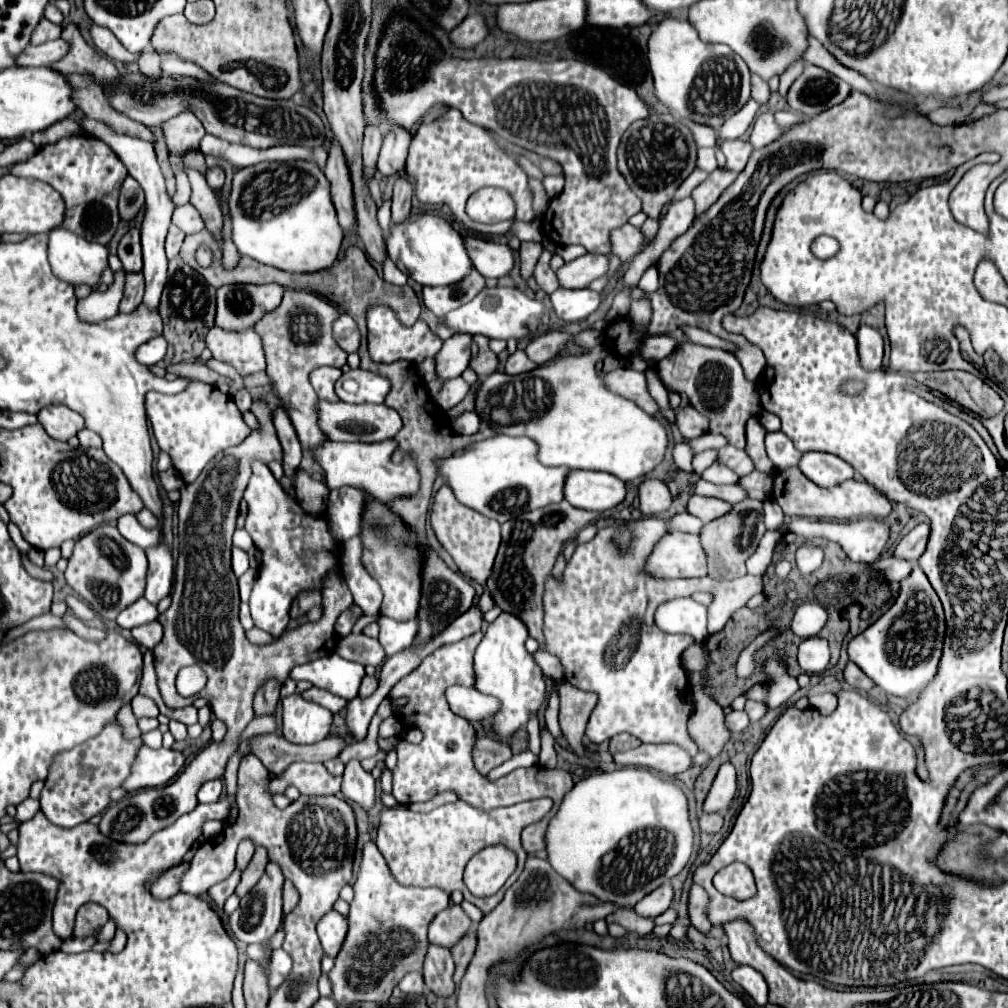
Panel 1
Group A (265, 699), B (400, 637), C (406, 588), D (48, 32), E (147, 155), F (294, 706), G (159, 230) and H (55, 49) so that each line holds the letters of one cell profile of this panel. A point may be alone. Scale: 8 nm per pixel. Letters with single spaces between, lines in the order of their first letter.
A
B
C
D
E G
F
H

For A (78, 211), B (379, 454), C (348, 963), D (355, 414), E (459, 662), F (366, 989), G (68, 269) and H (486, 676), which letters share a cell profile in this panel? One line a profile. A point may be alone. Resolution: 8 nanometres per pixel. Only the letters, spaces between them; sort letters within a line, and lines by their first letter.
A
B
C F
D
E
G
H

